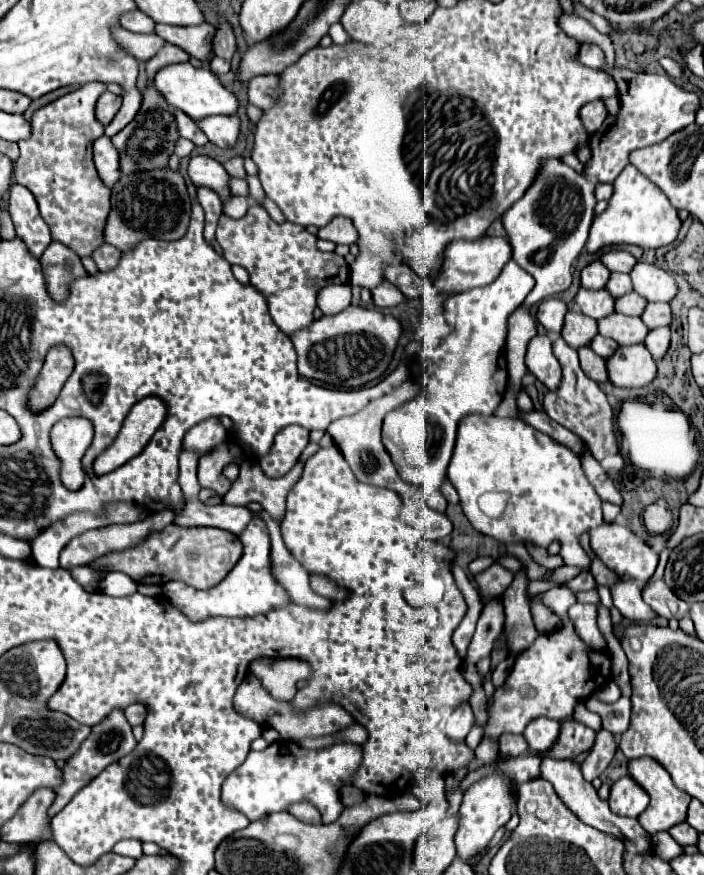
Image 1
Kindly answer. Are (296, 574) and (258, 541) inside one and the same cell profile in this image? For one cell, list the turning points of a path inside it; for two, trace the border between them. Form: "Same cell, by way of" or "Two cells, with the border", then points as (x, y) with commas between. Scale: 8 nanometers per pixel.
Two cells, with the border (259, 515), (268, 526), (271, 539), (270, 556), (273, 576), (283, 585), (285, 592), (289, 593), (292, 602)

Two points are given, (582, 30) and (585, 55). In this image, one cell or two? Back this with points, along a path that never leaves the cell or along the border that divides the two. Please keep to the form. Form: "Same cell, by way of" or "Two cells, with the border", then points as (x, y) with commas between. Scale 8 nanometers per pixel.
Two cells, with the border (581, 44), (591, 43), (599, 45), (602, 48), (602, 51), (604, 51), (605, 53), (606, 63), (604, 67), (601, 67), (601, 69)

